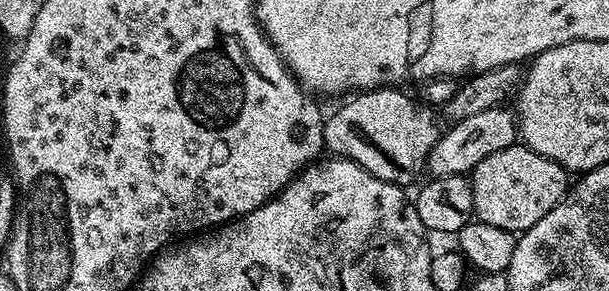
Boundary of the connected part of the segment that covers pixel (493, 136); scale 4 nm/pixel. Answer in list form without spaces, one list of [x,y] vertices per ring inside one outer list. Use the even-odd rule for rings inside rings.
[[[506,106],[485,109],[485,113],[477,113],[473,117],[465,117],[465,121],[450,124],[440,134],[433,145],[425,164],[428,176],[440,179],[450,175],[466,176],[485,157],[493,153],[501,153],[501,149],[509,149],[517,143],[517,120],[514,110]]]

